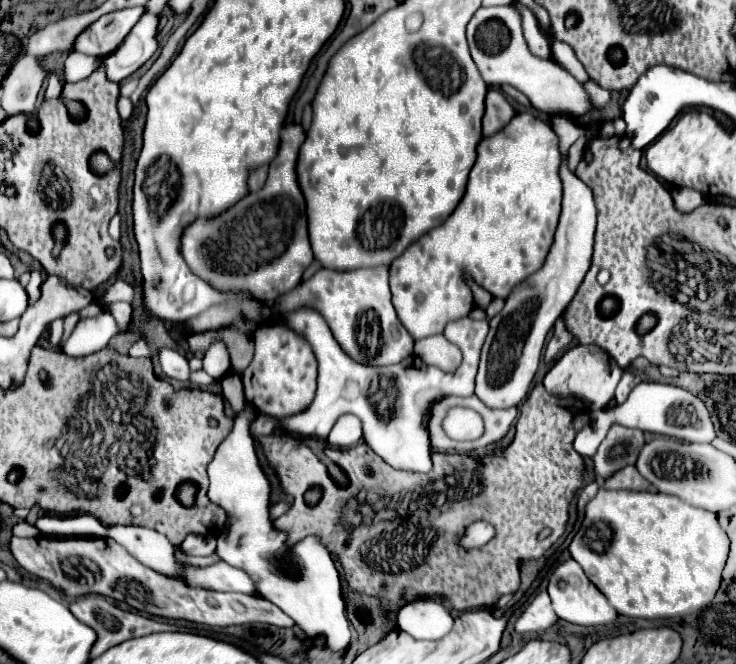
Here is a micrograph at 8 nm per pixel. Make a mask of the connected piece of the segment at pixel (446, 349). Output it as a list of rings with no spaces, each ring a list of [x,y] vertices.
[[[442,334],[418,340],[416,346],[414,346],[414,354],[418,358],[422,358],[426,364],[438,366],[446,372],[456,370],[458,364],[462,362],[460,350],[454,344],[450,344]]]

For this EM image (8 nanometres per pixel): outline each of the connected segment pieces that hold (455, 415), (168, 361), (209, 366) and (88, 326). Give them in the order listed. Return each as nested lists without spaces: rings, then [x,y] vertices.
[[[452,408],[444,418],[444,430],[454,440],[478,440],[484,436],[482,416],[470,408]]]
[[[162,348],[158,354],[160,354],[160,364],[162,364],[162,370],[166,376],[180,380],[180,382],[190,380],[190,368],[188,368],[186,356],[182,356],[170,348]]]
[[[214,344],[212,350],[206,352],[206,360],[204,360],[204,370],[212,376],[212,378],[220,378],[226,370],[230,368],[230,360],[228,360],[228,350],[222,344]]]
[[[110,314],[82,318],[60,350],[66,356],[88,356],[104,348],[116,334],[120,334],[120,328]]]

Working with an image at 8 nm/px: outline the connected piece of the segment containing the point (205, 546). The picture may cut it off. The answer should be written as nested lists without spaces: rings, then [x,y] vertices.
[[[188,534],[184,542],[180,544],[180,550],[190,556],[208,556],[216,550],[216,538],[214,536],[200,536],[200,534]]]

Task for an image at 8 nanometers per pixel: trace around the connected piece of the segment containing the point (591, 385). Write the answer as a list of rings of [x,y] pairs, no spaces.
[[[574,346],[570,348],[544,376],[544,388],[552,396],[576,396],[594,404],[594,408],[604,408],[614,398],[616,384],[620,382],[622,370],[604,354],[604,350],[596,346]]]

